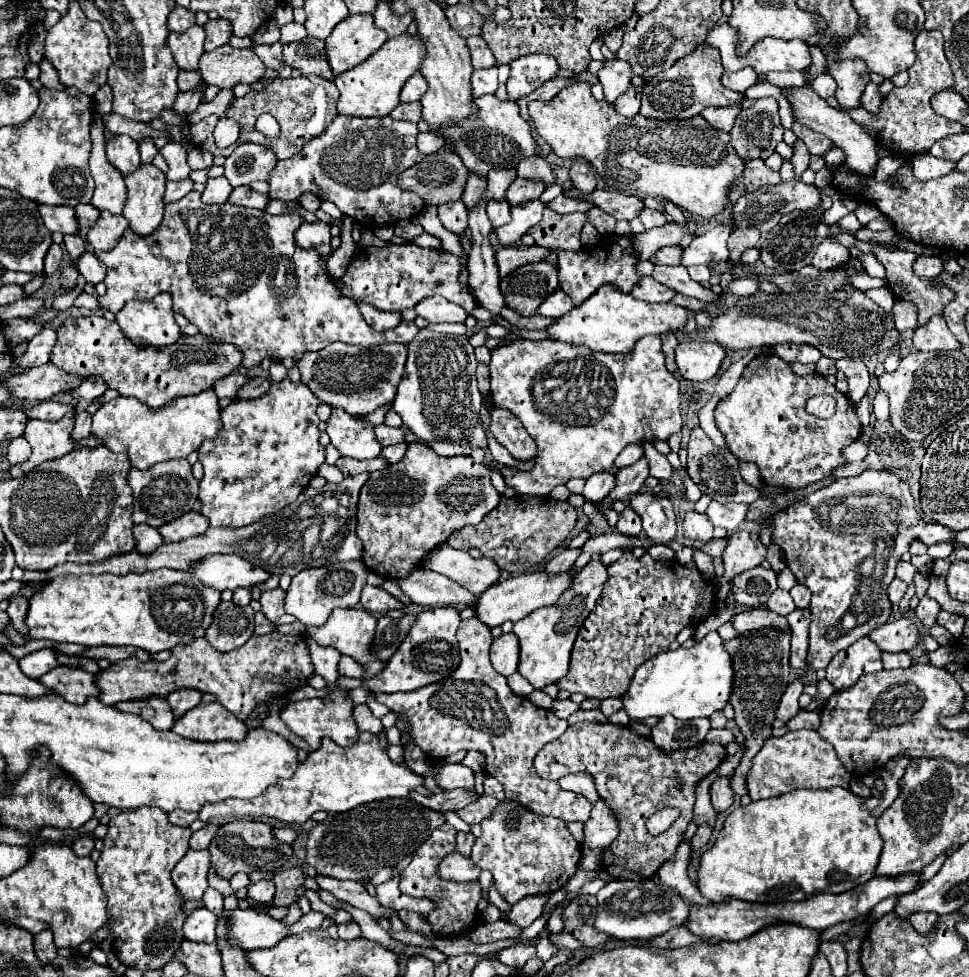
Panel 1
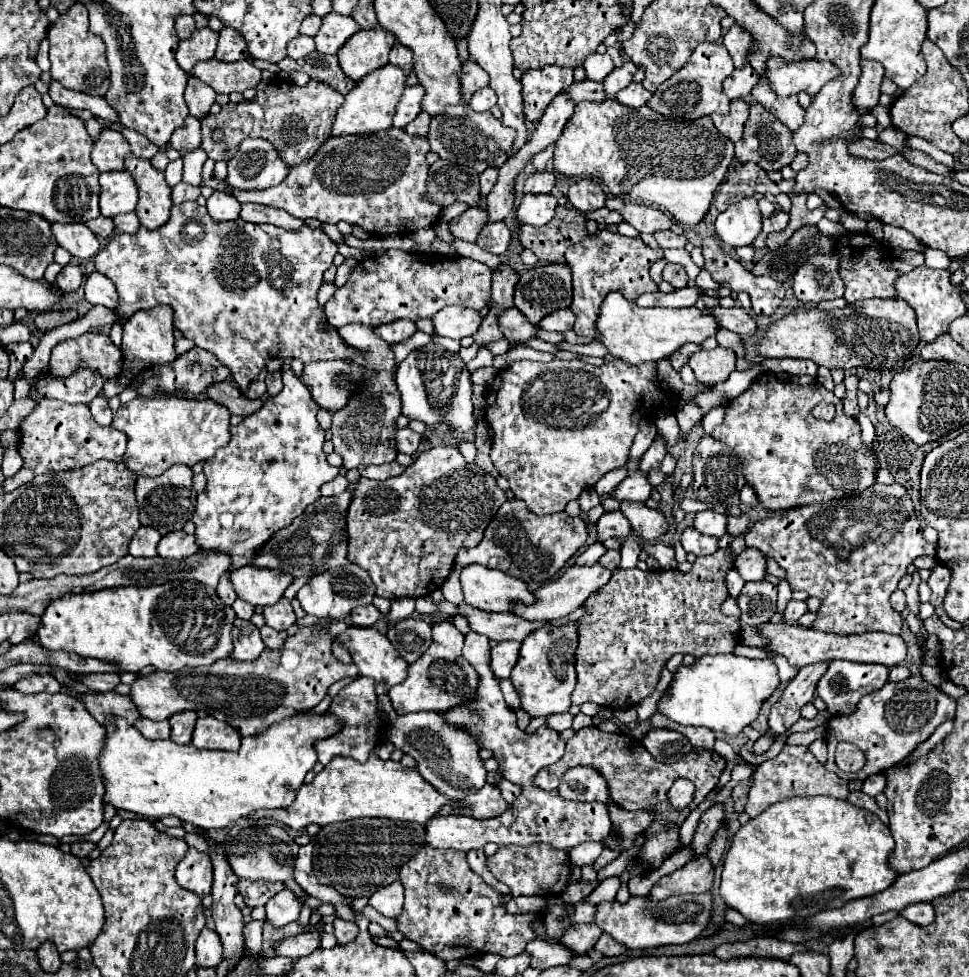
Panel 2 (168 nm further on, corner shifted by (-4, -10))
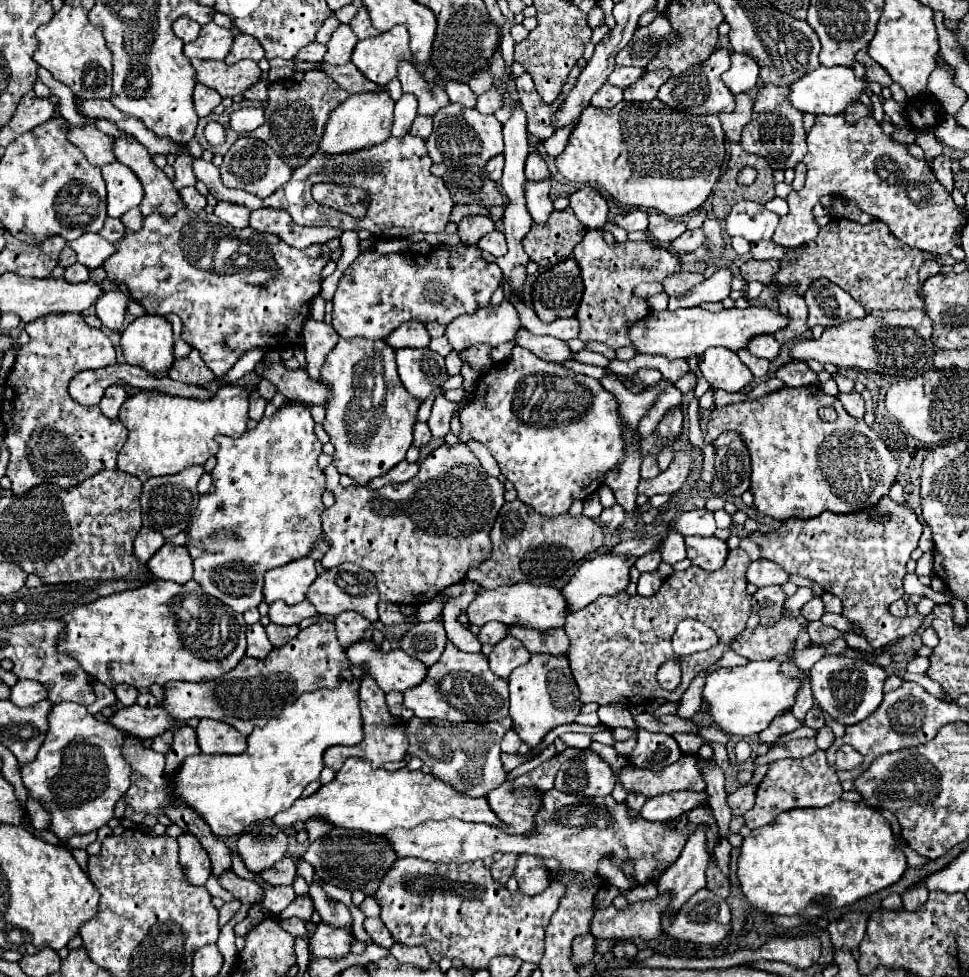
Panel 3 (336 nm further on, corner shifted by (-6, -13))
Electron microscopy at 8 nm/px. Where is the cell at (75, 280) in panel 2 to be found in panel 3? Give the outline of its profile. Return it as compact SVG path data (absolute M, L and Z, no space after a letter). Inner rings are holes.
M78 262L68 266L66 272L64 272L64 278L72 284L78 284L78 282L86 282L88 280L88 268L86 266L80 266Z

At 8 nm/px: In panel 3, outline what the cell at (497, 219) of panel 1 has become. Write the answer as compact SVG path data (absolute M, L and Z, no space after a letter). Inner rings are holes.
M494 230L494 232L486 234L486 236L478 242L478 248L490 252L490 254L496 256L496 258L498 258L498 256L504 256L504 254L506 254L506 238L504 238L502 232Z

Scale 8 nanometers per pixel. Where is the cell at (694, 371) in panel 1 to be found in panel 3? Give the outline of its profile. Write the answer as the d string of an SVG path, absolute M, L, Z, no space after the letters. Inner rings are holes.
M712 348L700 356L702 378L710 388L720 388L726 392L740 392L752 382L752 372L740 362L736 352L726 348Z

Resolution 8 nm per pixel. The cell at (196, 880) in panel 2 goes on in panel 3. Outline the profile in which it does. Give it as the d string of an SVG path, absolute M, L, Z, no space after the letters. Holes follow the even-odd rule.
M182 834L178 838L178 844L180 844L180 866L186 880L192 886L204 886L212 874L206 850L200 846L200 842L196 842L196 838L192 838L192 834Z

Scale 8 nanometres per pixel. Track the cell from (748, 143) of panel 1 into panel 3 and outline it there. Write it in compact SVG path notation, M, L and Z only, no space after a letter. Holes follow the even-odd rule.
M760 86L758 88L758 96L754 102L754 110L752 110L752 120L742 130L740 146L748 154L762 156L770 164L772 170L788 170L788 168L794 168L798 162L802 162L806 154L806 130L802 126L802 112L796 110L788 102L788 86Z

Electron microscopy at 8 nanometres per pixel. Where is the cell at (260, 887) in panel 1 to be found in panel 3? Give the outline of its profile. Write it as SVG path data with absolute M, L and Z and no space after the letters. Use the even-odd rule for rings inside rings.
M276 918L276 920L278 920L278 924L280 924L280 928L284 928L286 932L290 932L292 936L306 936L304 920L300 920L300 918L288 918L288 920Z

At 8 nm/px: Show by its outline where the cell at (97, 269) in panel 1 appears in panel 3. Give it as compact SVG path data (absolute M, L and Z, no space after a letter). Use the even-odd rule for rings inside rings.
M118 288L118 290L104 290L100 298L94 304L96 316L102 320L102 324L110 330L120 330L124 316L126 316L126 306L130 298Z

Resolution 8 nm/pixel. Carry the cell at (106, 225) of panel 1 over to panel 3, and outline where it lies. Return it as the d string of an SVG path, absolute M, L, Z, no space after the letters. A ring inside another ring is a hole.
M138 208L128 210L120 220L122 220L122 224L126 226L126 230L130 230L130 232L140 230L140 226L142 226L142 214L140 214L140 210L138 210Z

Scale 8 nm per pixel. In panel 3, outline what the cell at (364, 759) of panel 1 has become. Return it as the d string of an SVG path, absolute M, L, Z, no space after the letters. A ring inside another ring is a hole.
M352 756L344 762L340 772L336 772L330 784L320 786L320 790L308 798L296 800L292 804L292 810L276 814L272 822L280 828L288 828L294 826L294 822L320 818L338 828L384 834L394 828L410 830L426 820L446 820L450 816L466 822L484 822L490 826L502 826L502 822L490 810L486 798L468 798L456 790L450 790L448 784L420 770L410 772L408 768L400 768L396 772L388 772L382 768L372 768L366 760Z

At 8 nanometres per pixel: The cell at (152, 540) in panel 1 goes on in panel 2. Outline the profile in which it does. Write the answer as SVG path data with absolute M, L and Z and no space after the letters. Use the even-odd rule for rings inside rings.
M140 527L130 541L132 557L156 557L156 545L162 535L154 527Z

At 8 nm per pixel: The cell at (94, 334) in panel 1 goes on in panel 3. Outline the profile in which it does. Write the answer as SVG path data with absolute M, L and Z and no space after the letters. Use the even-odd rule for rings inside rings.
M192 350L188 358L174 362L174 366L168 370L168 376L172 380L178 380L178 382L200 384L200 386L216 380L216 376L212 374L212 370L208 370L206 362L200 358L200 354L196 350Z

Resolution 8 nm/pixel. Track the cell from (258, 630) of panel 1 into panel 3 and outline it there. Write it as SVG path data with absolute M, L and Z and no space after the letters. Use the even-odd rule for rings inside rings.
M272 622L266 626L268 640L272 642L274 648L280 648L280 646L288 644L298 632L300 632L298 626L276 626L276 624L272 624Z

